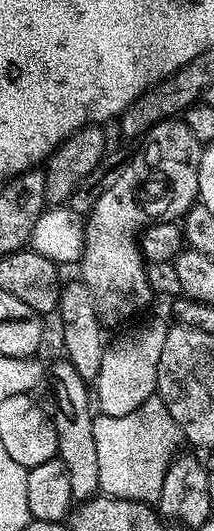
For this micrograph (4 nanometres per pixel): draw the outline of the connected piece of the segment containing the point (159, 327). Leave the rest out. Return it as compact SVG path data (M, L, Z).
M155 319L121 334L106 346L94 384L98 410L106 417L122 417L135 411L156 392L158 361L168 333L168 322Z

